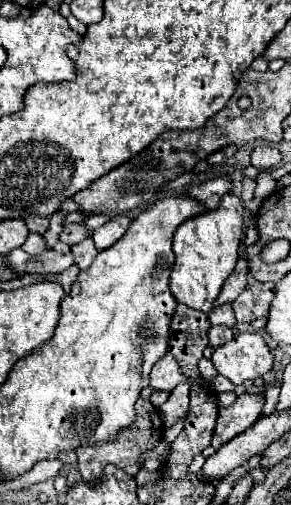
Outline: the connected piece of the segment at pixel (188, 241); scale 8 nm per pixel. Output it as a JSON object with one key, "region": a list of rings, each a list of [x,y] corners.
{"region":[[[226,193],[220,199],[216,211],[206,211],[202,215],[190,217],[174,233],[174,255],[176,263],[170,275],[170,291],[178,303],[188,305],[204,313],[212,311],[212,301],[218,297],[222,283],[234,271],[238,261],[238,245],[244,229],[246,205],[240,197]]]}

